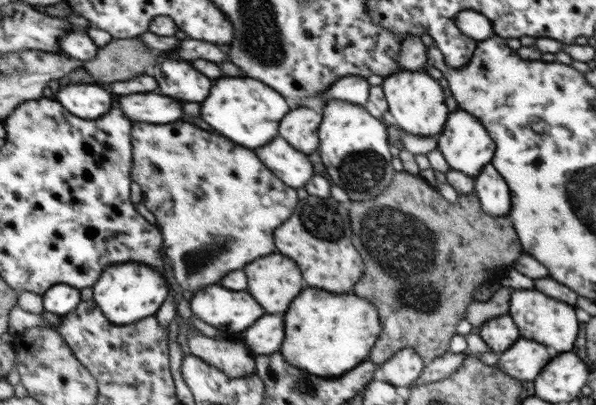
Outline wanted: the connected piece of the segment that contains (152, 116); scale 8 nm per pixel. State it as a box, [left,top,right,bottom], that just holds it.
[121,94,183,124]

